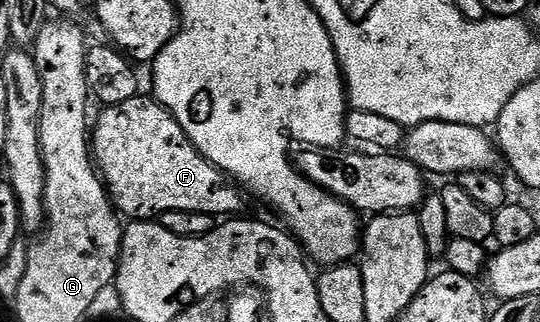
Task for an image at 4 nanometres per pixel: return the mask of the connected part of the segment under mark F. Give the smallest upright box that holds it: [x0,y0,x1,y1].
[90,95,245,221]

